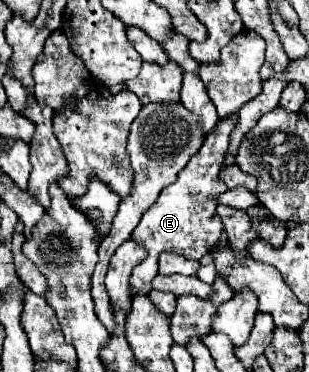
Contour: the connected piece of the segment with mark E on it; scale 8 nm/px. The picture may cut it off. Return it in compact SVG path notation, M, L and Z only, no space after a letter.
M231 117L231 121L221 121L219 129L215 129L215 133L209 133L205 137L203 147L191 157L189 165L179 173L177 181L171 183L167 189L163 189L159 199L141 217L131 239L147 249L147 257L131 273L131 293L147 295L151 291L151 281L157 275L157 261L161 253L175 253L199 261L219 243L223 225L215 211L217 205L215 201L211 201L211 197L227 191L227 187L219 179L219 171L223 163L223 153L227 151L229 145L229 133L233 127L235 127L235 117Z

